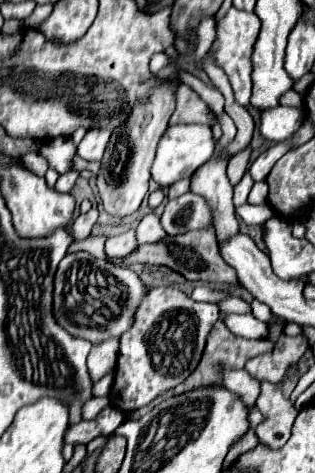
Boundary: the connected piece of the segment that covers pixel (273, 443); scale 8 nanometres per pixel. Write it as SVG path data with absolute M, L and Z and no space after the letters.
M262 382L262 392L256 400L258 410L266 416L266 420L256 428L256 436L260 442L270 448L280 448L290 438L290 428L298 414L296 406L282 396L282 392L268 382Z

